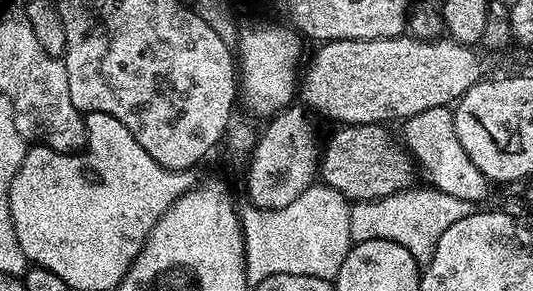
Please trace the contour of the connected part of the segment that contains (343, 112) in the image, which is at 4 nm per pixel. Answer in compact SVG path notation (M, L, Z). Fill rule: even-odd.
M399 36L396 38L373 38L372 40L340 40L339 42L328 42L317 47L318 51L314 54L314 59L310 62L310 67L305 67L304 73L300 78L300 98L311 111L315 110L318 114L323 114L326 118L338 122L334 124L349 124L351 126L363 126L364 124L391 124L399 118L405 120L416 116L420 112L428 112L428 108L440 108L457 103L458 99L463 98L477 82L483 81L482 62L478 59L478 54L473 45L465 42L455 42L453 40L431 40L428 38L415 38L413 36Z

